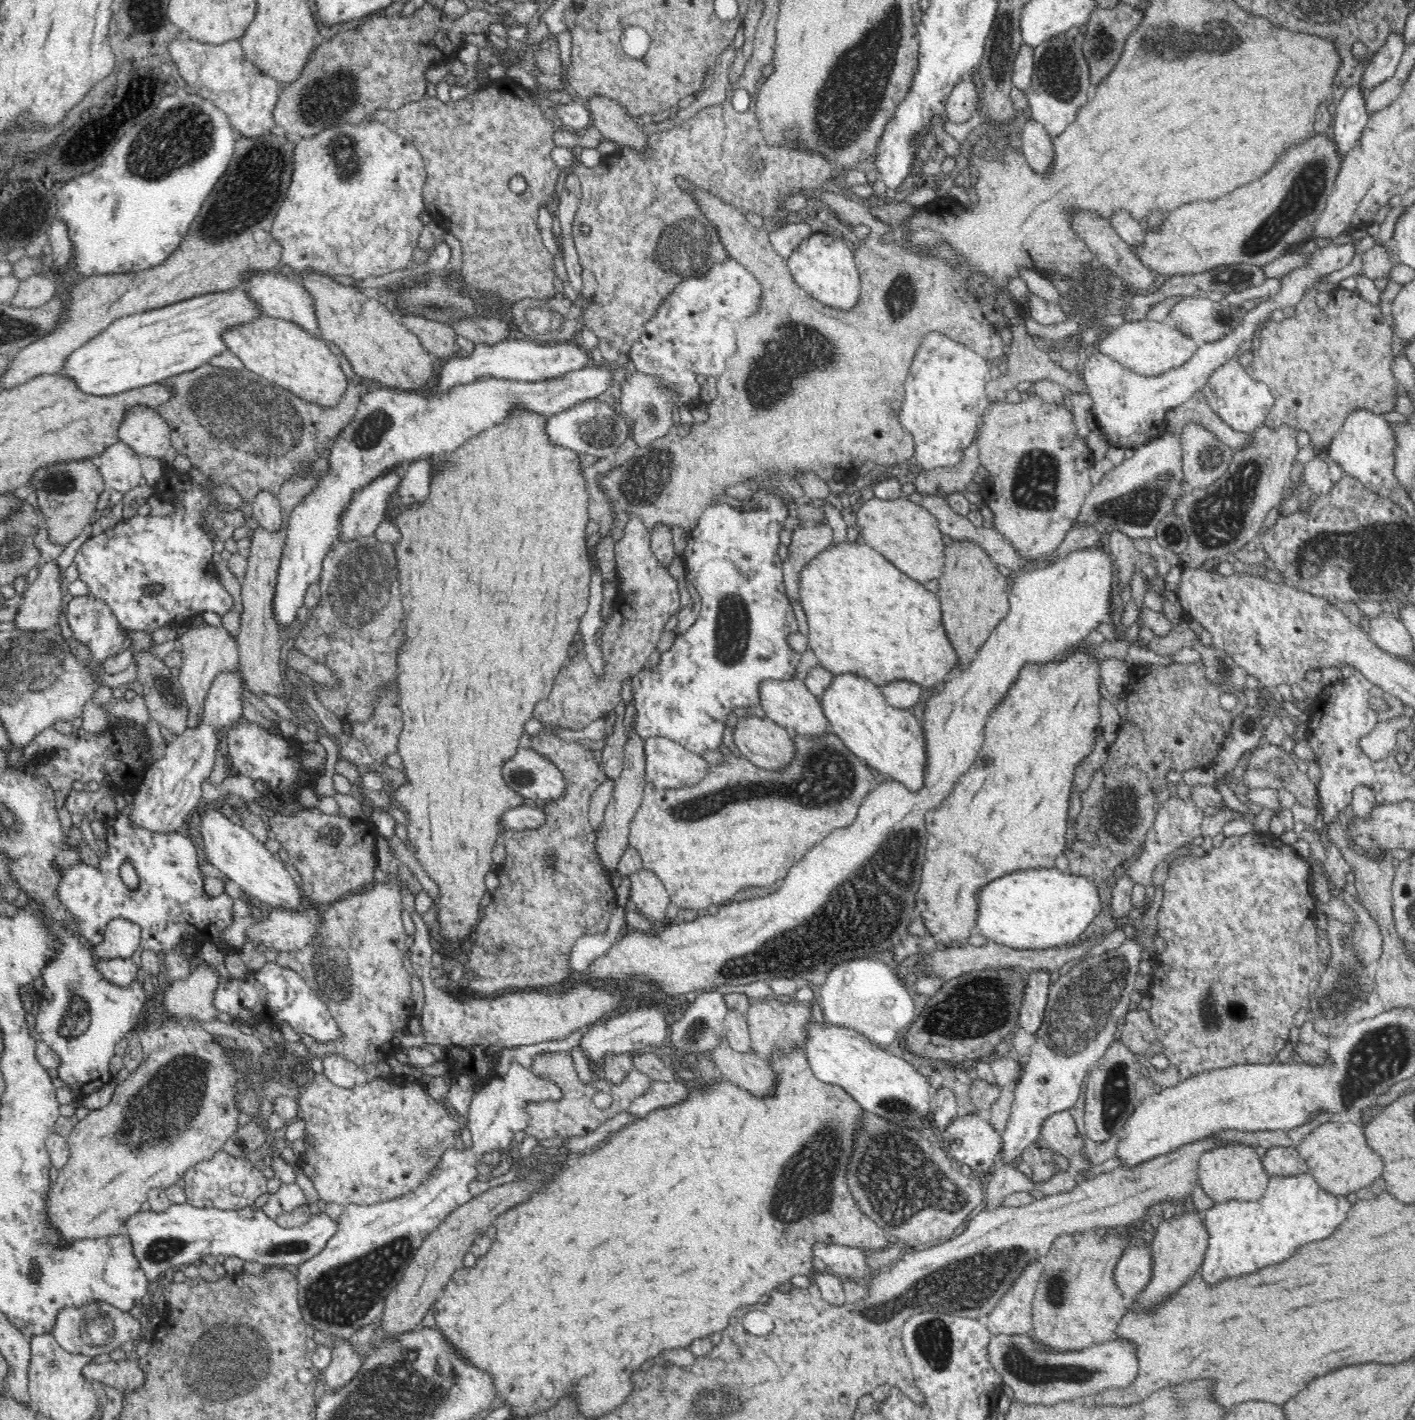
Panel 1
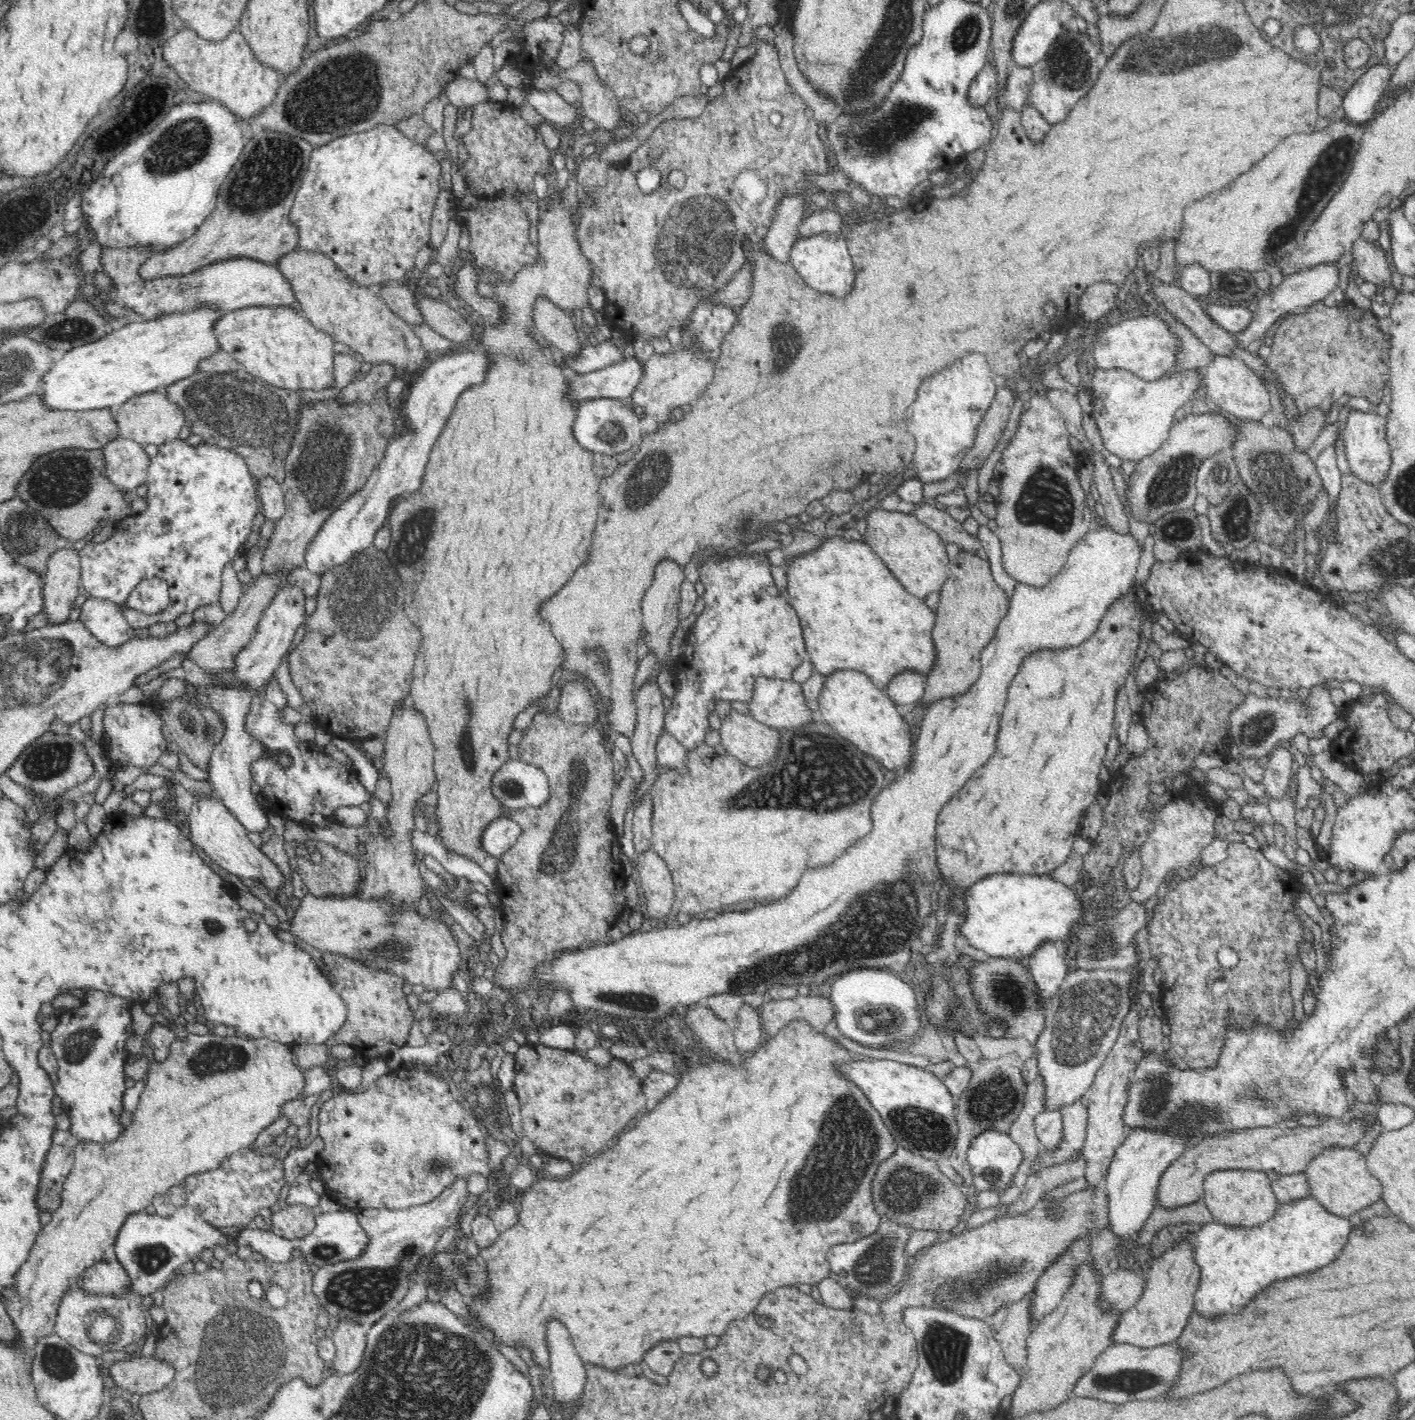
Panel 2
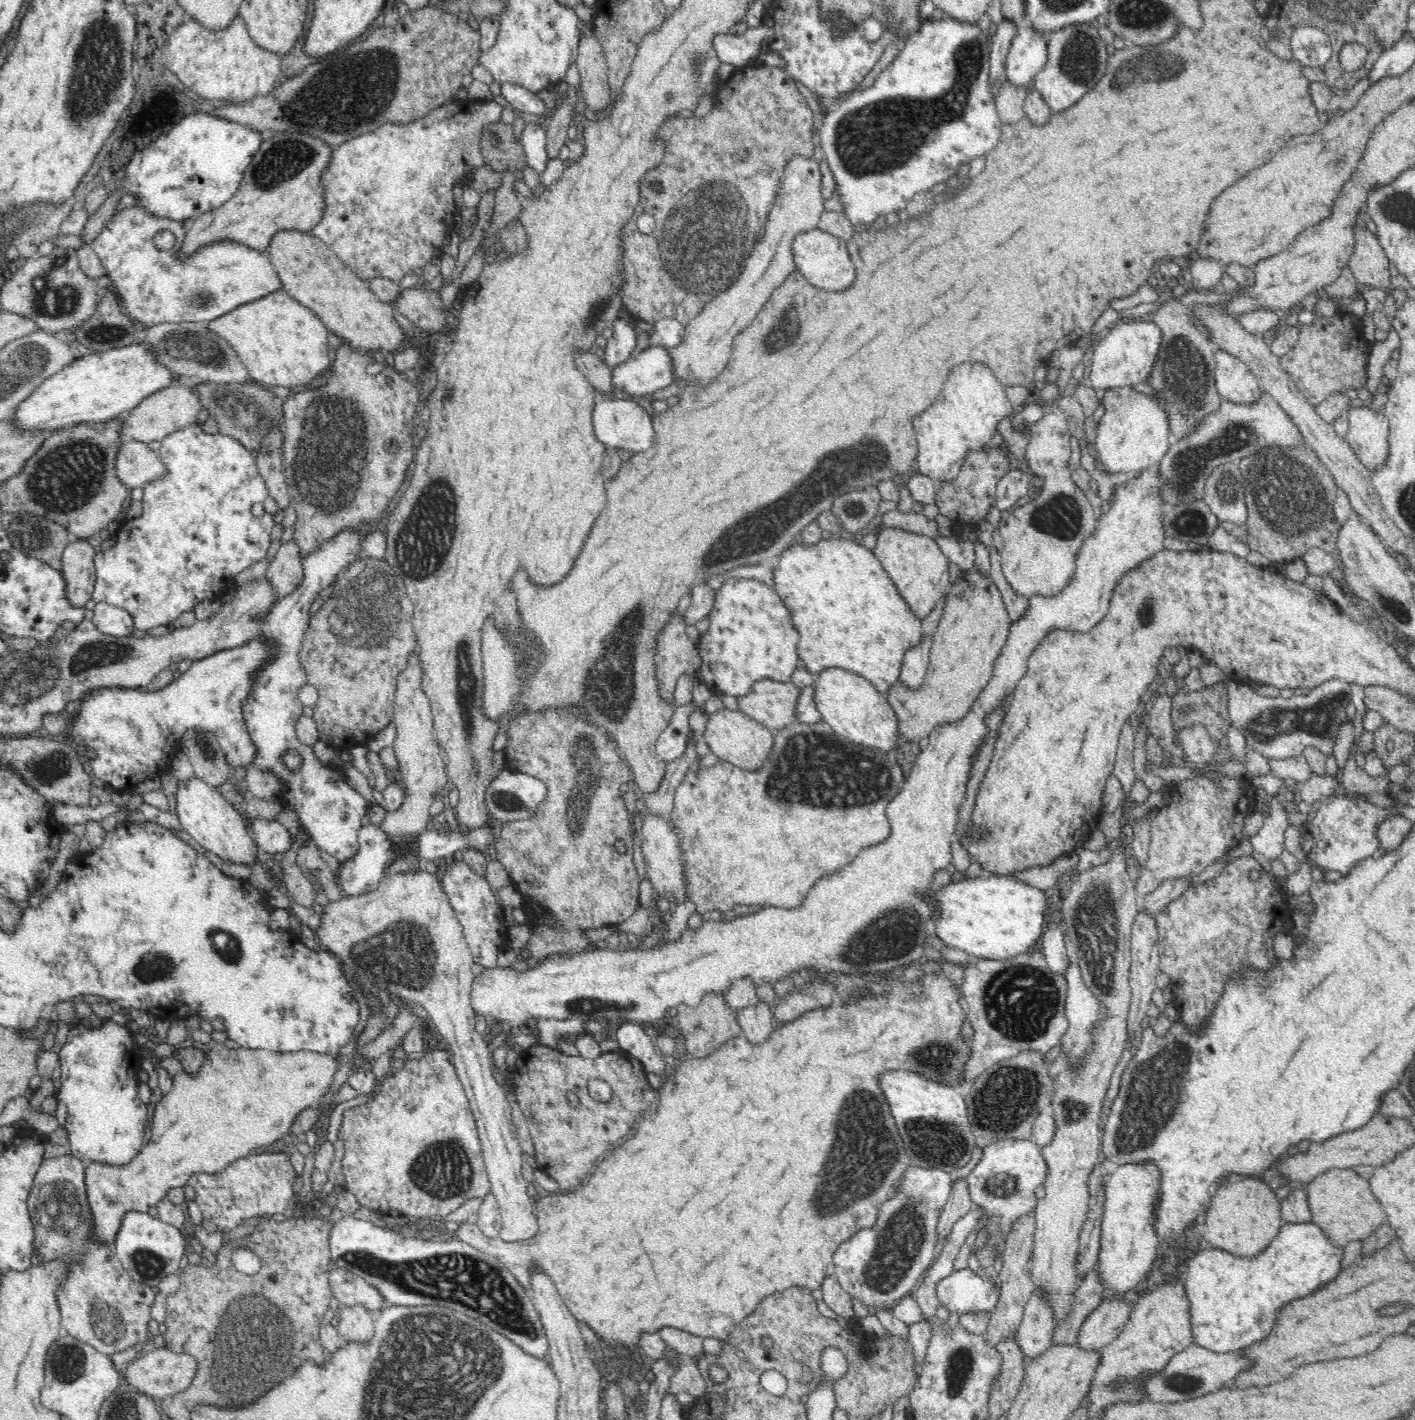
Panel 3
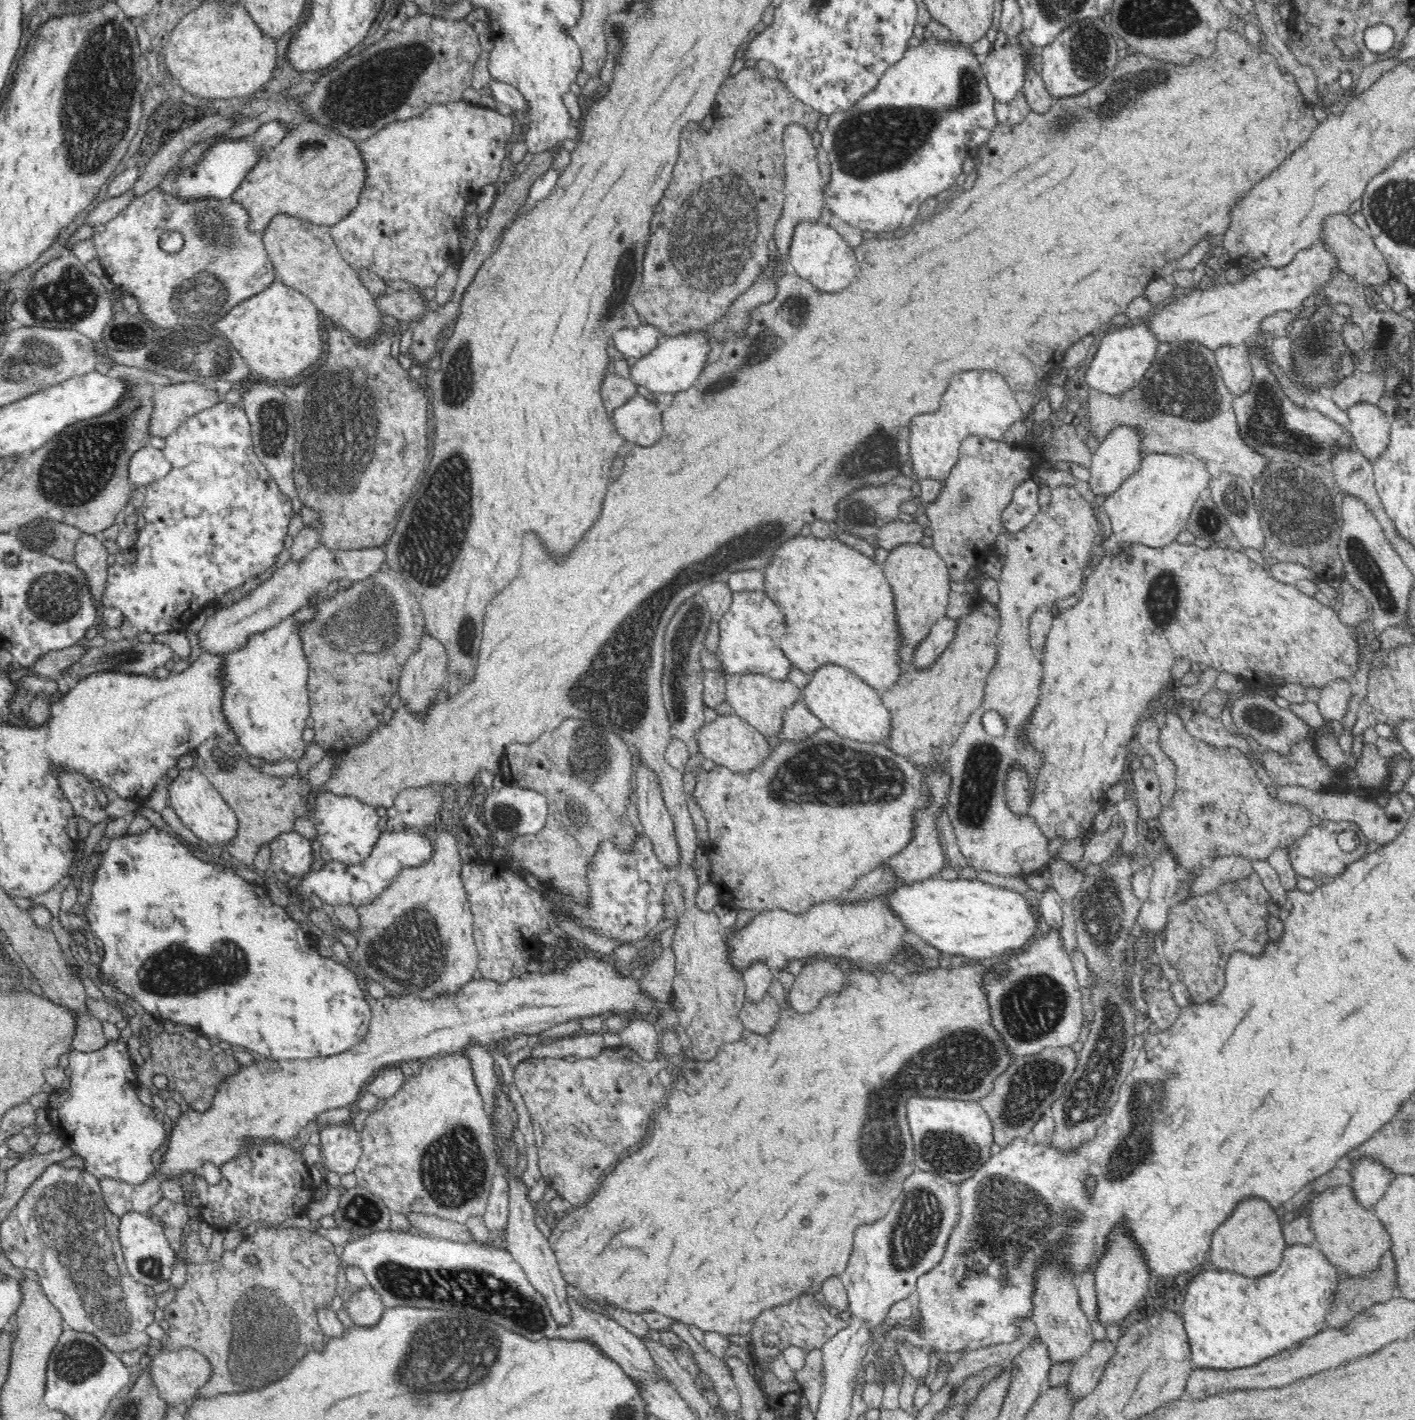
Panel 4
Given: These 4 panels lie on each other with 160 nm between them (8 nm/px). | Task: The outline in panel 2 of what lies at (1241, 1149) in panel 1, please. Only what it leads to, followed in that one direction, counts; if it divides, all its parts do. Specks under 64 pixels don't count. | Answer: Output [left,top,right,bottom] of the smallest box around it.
[1204,1170,1276,1228]

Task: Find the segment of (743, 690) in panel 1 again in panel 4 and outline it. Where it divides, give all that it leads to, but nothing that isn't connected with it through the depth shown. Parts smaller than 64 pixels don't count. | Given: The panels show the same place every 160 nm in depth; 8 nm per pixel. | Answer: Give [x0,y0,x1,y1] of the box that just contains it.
[714,590,791,680]

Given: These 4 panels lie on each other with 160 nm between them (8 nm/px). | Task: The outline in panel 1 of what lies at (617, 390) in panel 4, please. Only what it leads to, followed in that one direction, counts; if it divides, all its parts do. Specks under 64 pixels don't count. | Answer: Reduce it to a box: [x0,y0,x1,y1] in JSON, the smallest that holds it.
[373,76,561,305]

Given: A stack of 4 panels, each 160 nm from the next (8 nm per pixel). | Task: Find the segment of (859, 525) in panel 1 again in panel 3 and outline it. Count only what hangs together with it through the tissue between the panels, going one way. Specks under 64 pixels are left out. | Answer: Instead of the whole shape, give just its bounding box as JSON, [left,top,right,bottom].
[873,528,949,618]

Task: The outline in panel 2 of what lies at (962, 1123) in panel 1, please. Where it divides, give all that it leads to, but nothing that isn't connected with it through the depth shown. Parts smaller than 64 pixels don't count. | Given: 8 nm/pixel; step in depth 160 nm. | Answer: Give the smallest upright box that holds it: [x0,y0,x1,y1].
[966,1130,1024,1192]

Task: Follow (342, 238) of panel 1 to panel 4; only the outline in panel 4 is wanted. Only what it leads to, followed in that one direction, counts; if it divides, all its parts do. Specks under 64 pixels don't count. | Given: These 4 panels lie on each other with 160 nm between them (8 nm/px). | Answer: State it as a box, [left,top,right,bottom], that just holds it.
[328,101,512,293]

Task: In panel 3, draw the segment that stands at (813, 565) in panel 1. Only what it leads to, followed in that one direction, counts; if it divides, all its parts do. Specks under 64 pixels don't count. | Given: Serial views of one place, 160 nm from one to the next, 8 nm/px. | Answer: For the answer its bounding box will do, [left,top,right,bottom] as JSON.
[773,537,922,693]

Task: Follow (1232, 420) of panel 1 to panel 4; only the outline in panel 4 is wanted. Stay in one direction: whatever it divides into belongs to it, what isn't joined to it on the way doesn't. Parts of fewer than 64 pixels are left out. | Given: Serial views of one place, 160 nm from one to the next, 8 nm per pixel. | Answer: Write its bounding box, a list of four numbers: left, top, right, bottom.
[1214,345,1253,397]

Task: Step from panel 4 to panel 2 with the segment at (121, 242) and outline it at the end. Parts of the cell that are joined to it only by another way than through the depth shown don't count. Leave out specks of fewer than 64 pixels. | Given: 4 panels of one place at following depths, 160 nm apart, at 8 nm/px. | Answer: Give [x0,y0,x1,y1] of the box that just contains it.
[101,245,298,320]

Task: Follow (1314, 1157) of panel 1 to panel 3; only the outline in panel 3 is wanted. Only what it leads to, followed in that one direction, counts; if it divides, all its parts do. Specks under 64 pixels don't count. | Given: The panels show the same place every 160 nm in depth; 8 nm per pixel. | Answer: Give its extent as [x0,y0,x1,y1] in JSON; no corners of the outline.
[1307,1167,1386,1248]

